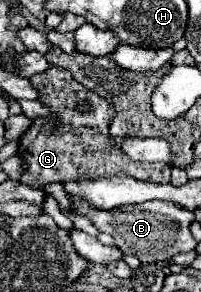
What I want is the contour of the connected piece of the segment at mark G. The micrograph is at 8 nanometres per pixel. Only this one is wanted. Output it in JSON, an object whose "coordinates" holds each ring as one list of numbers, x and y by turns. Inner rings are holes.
{"coordinates":[[51,67,47,73,37,73,31,77,31,85,39,91,39,101,51,109,51,117,37,117,33,125,27,129,27,133,19,141,19,157,27,165,21,173,21,181,31,187,41,187,49,183,75,181,82,175,95,177,103,171,127,171,139,169,141,179,145,181,161,181,169,183,171,167,157,163,135,163,126,154,121,153,111,141,109,141,109,119,113,115,113,105,109,105,105,99,97,97,95,93,83,89,73,78,67,69],[87,99,91,105,91,111,79,113,77,101]]}

